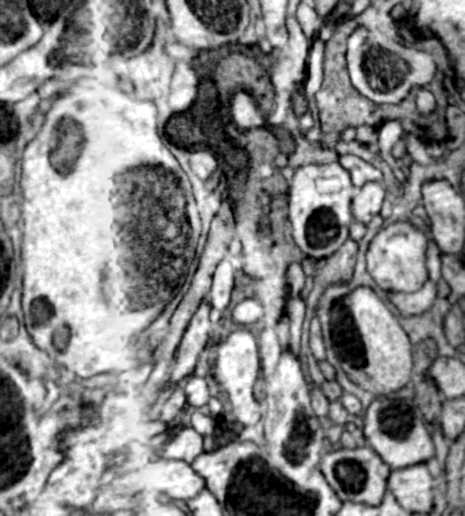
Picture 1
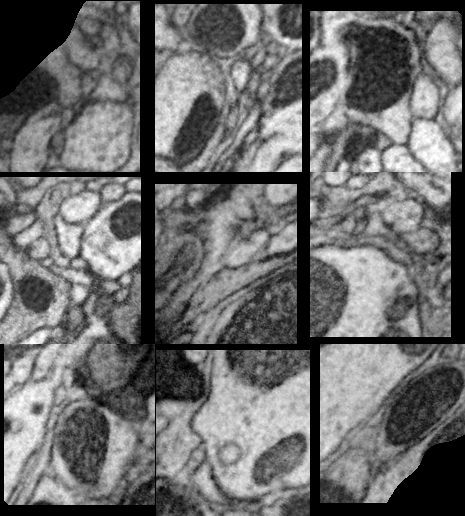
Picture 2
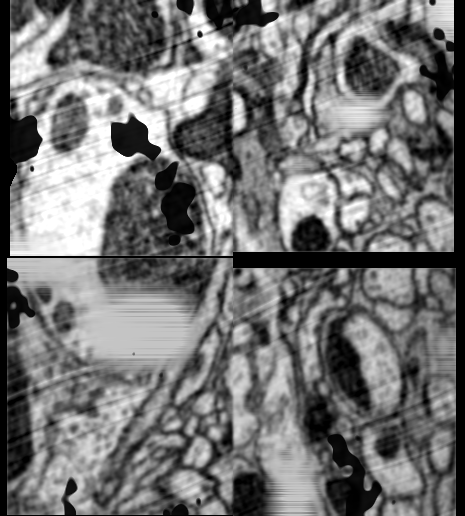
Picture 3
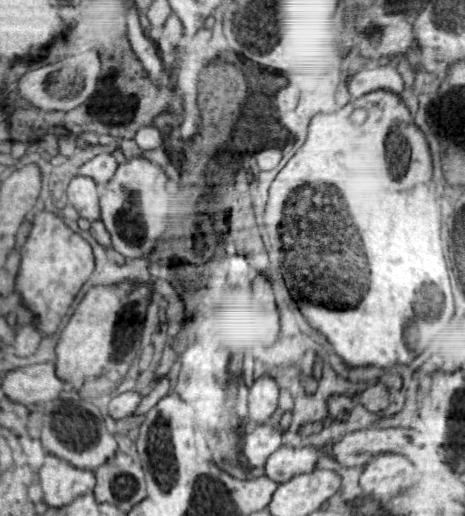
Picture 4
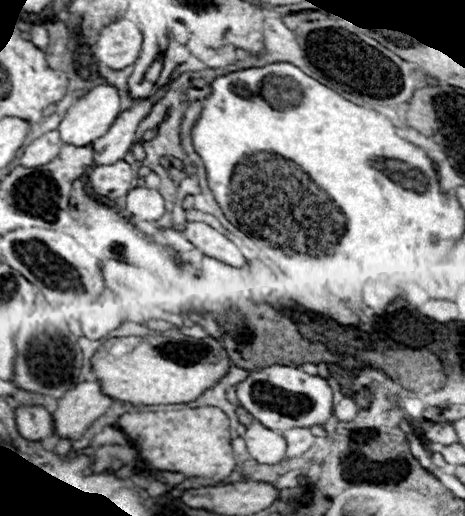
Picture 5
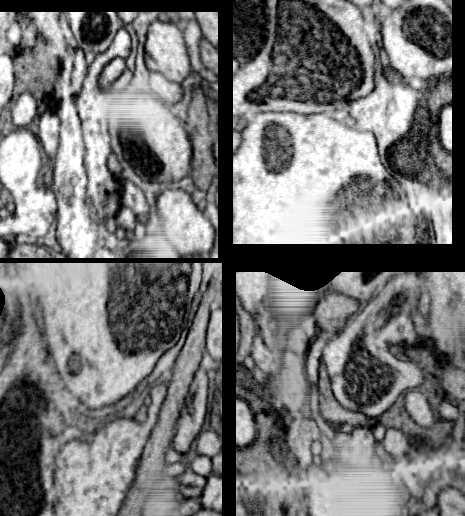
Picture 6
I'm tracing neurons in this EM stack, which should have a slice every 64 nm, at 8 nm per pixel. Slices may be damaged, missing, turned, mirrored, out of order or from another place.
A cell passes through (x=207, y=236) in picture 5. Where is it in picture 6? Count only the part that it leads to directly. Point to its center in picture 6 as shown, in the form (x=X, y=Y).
(x=192, y=419)

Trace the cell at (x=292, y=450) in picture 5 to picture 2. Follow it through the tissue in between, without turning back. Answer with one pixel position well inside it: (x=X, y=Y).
(x=69, y=236)

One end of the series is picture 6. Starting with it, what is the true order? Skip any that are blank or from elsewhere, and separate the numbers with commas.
6, 3, 1, 2, 4, 5

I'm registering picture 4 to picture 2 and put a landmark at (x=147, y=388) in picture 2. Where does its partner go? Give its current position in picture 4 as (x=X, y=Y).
(x=268, y=100)

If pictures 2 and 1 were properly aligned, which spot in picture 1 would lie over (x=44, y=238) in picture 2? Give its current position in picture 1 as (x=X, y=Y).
(x=376, y=149)

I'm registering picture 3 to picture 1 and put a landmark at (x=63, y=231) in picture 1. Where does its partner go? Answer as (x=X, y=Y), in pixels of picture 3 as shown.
(x=64, y=215)

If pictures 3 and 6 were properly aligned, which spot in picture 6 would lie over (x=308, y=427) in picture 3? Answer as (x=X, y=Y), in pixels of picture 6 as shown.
(x=101, y=202)

